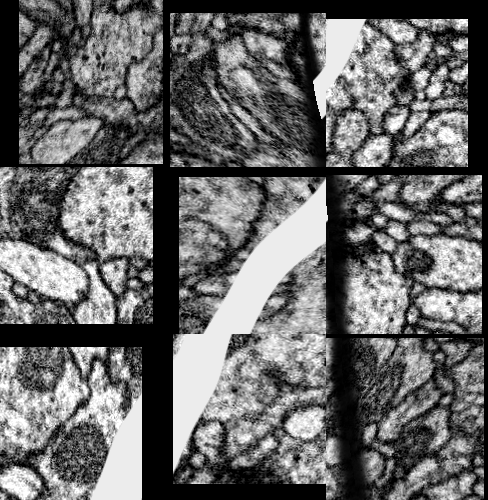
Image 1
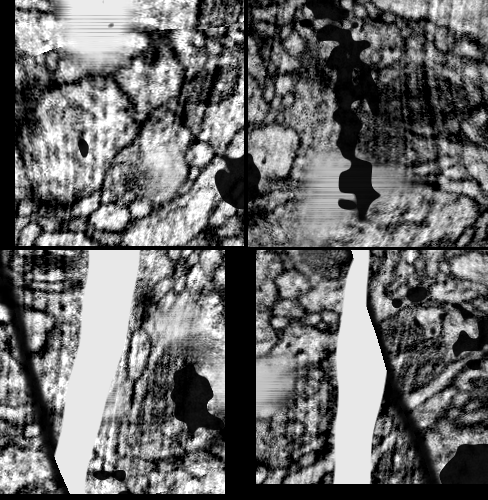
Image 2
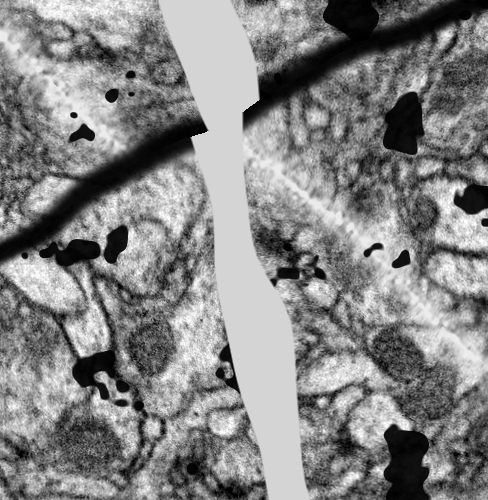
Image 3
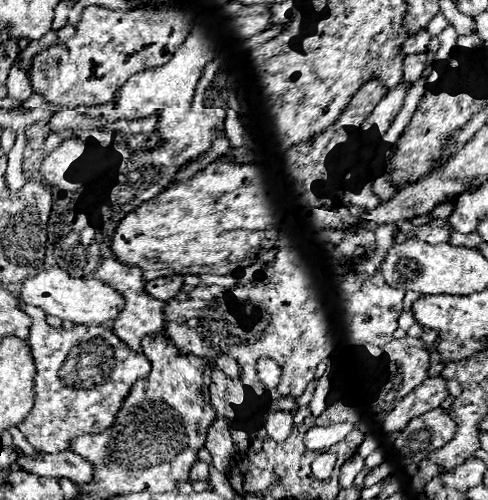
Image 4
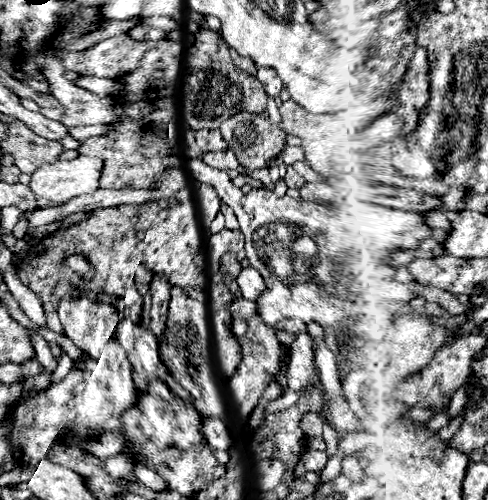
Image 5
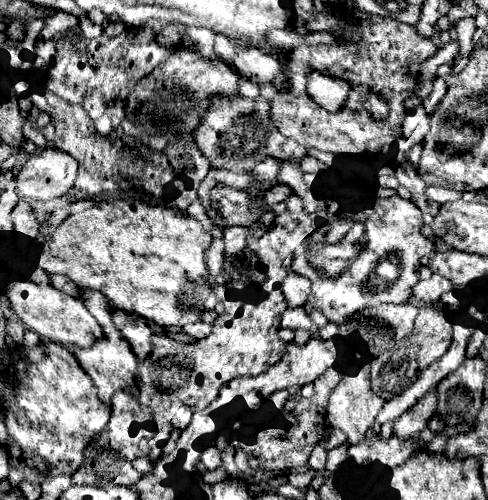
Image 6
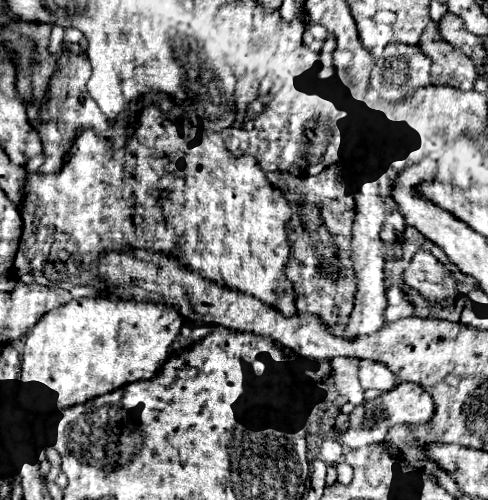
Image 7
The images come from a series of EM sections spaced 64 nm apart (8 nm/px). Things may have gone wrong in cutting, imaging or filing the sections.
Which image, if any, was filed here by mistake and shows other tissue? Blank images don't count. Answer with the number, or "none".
7

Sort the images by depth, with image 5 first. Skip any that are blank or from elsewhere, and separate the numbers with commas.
5, 2, 6, 3, 1, 4

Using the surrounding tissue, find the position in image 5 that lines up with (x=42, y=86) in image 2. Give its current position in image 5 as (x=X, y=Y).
(x=49, y=370)

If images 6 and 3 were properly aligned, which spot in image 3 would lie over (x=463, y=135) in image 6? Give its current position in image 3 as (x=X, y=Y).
(x=462, y=92)

